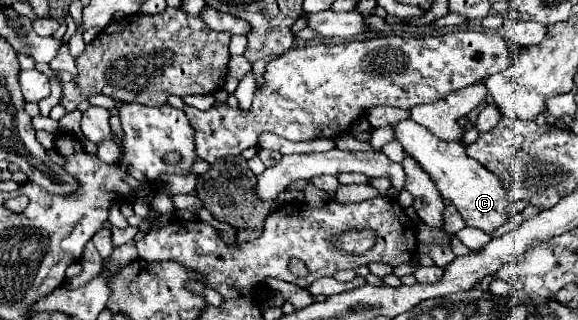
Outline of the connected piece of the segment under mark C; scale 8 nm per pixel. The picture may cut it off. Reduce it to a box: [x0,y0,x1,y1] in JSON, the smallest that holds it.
[392,118,510,234]

